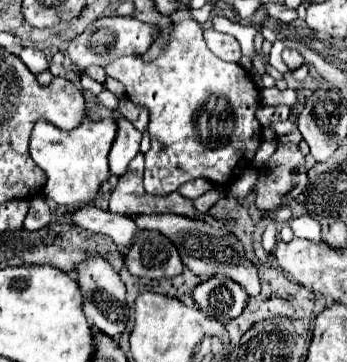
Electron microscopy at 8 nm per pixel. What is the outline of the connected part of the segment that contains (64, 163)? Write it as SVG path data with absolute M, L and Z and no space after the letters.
M87 111L83 121L73 131L61 131L47 119L37 119L31 133L31 159L45 171L47 183L43 187L45 197L57 205L79 207L95 201L97 191L103 181L109 179L107 155L117 134L116 121L109 115L103 119L93 119Z

